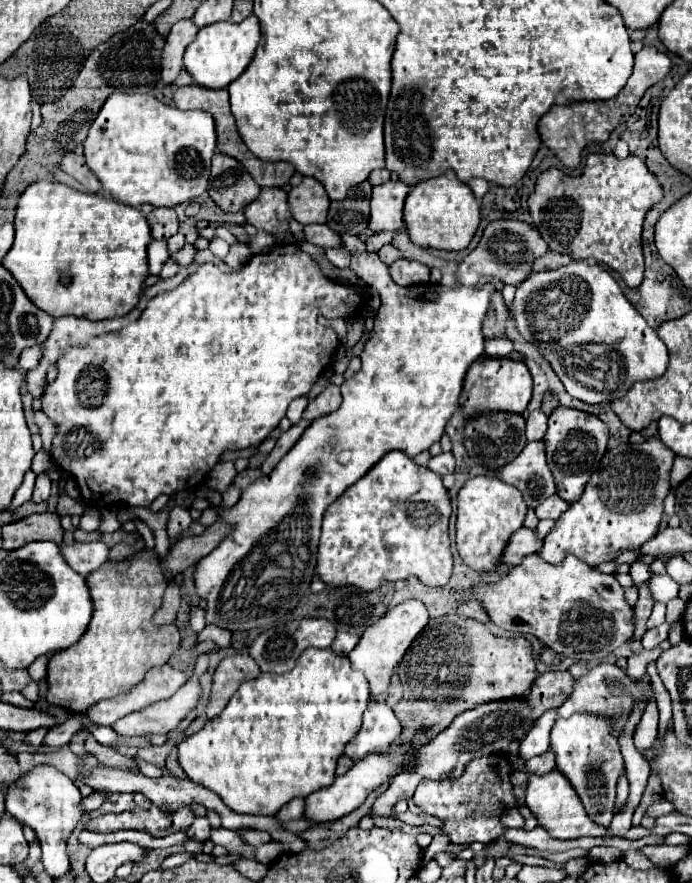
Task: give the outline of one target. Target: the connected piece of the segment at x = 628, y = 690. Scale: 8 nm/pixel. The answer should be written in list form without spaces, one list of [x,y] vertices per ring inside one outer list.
[[[600,663],[594,668],[590,669],[586,675],[582,675],[580,679],[576,679],[574,683],[574,693],[562,703],[562,707],[558,709],[558,717],[570,717],[572,713],[576,711],[586,711],[586,713],[602,713],[602,715],[608,715],[608,717],[622,717],[622,721],[616,723],[616,737],[620,733],[620,729],[624,727],[624,721],[628,717],[628,713],[632,711],[632,703],[636,699],[650,699],[654,693],[652,689],[646,689],[642,687],[640,681],[630,681],[628,675],[624,673],[624,679],[622,679],[622,671],[614,665],[614,663]]]

